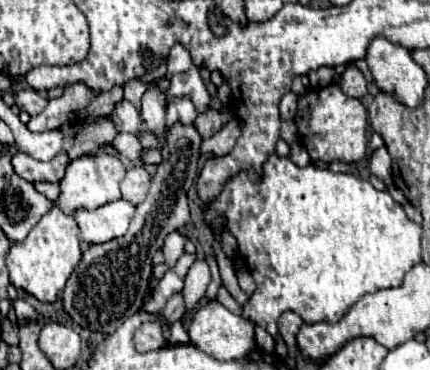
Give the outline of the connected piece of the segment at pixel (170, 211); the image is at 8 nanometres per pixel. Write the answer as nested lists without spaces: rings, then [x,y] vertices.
[[[174,126],[168,134],[168,140],[164,144],[164,160],[158,164],[158,172],[152,178],[148,196],[142,204],[136,206],[136,214],[130,222],[128,232],[122,238],[114,238],[110,242],[104,242],[102,246],[90,246],[86,254],[82,254],[82,260],[74,268],[72,276],[68,278],[64,286],[64,308],[66,312],[78,322],[82,328],[88,328],[92,332],[102,332],[102,334],[112,334],[126,318],[136,314],[144,302],[144,296],[148,294],[148,278],[152,272],[152,256],[154,252],[162,246],[164,238],[170,232],[182,230],[188,220],[190,220],[190,208],[188,208],[188,198],[186,192],[194,184],[196,170],[198,170],[198,158],[200,158],[200,144],[202,138],[196,132],[194,126]]]

